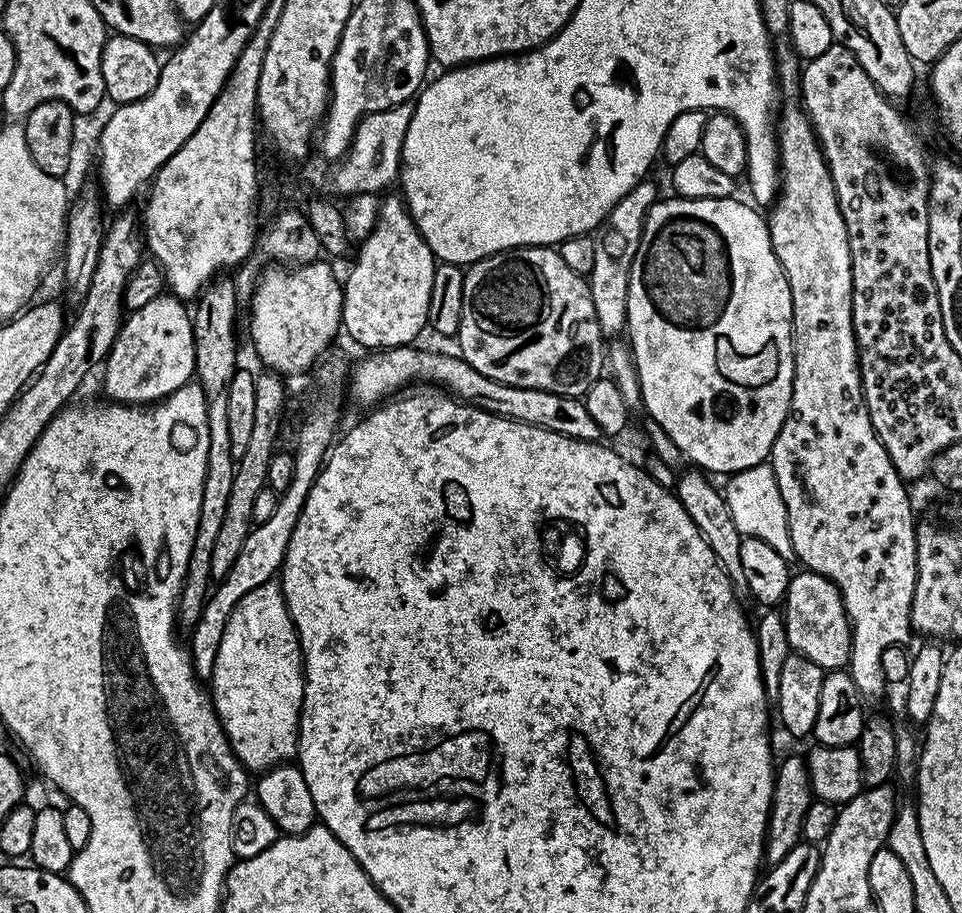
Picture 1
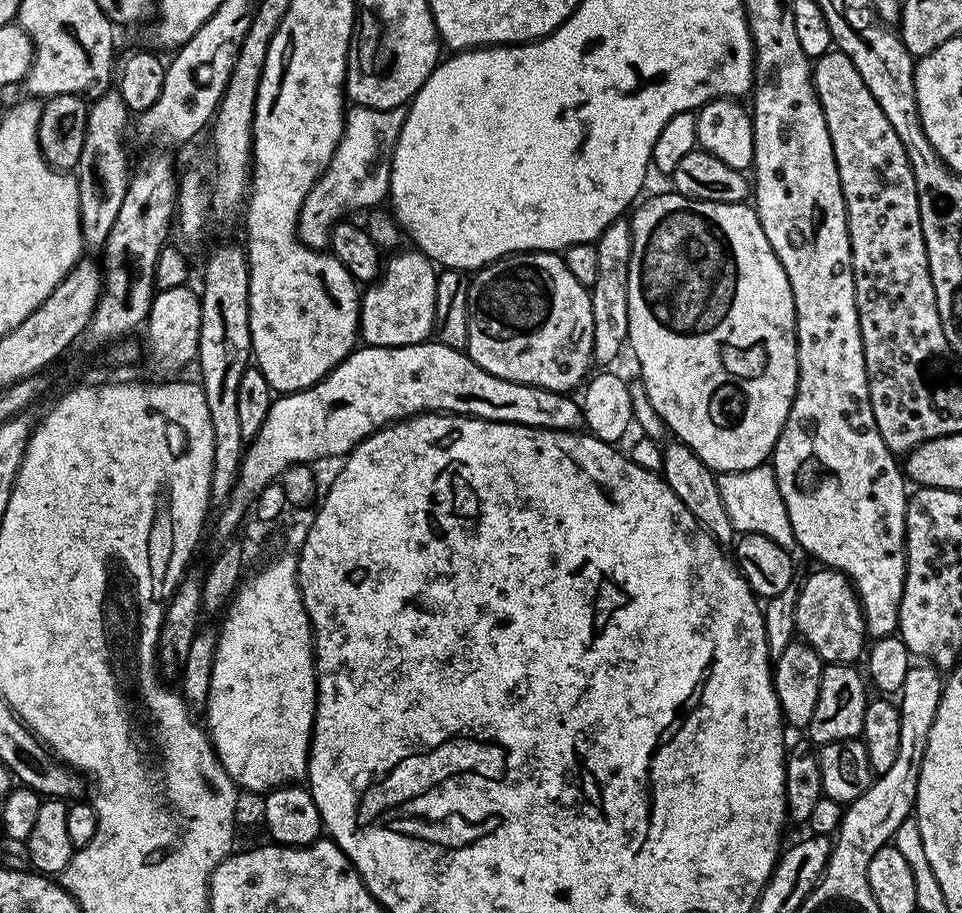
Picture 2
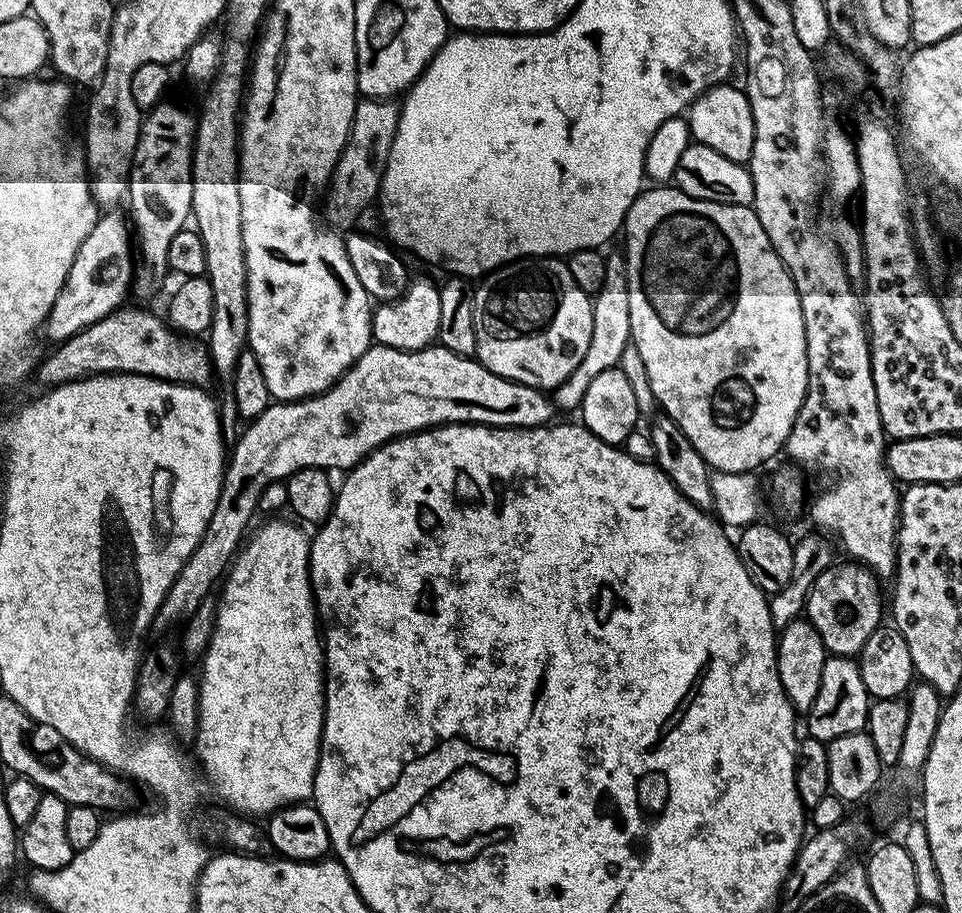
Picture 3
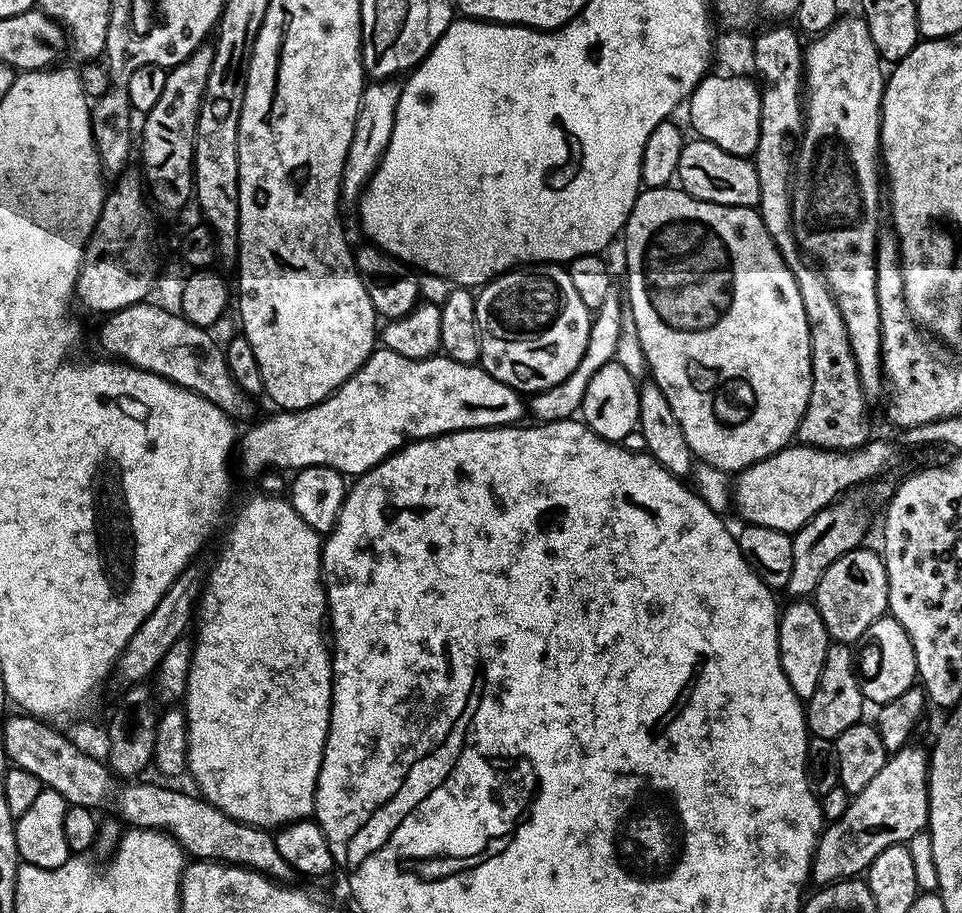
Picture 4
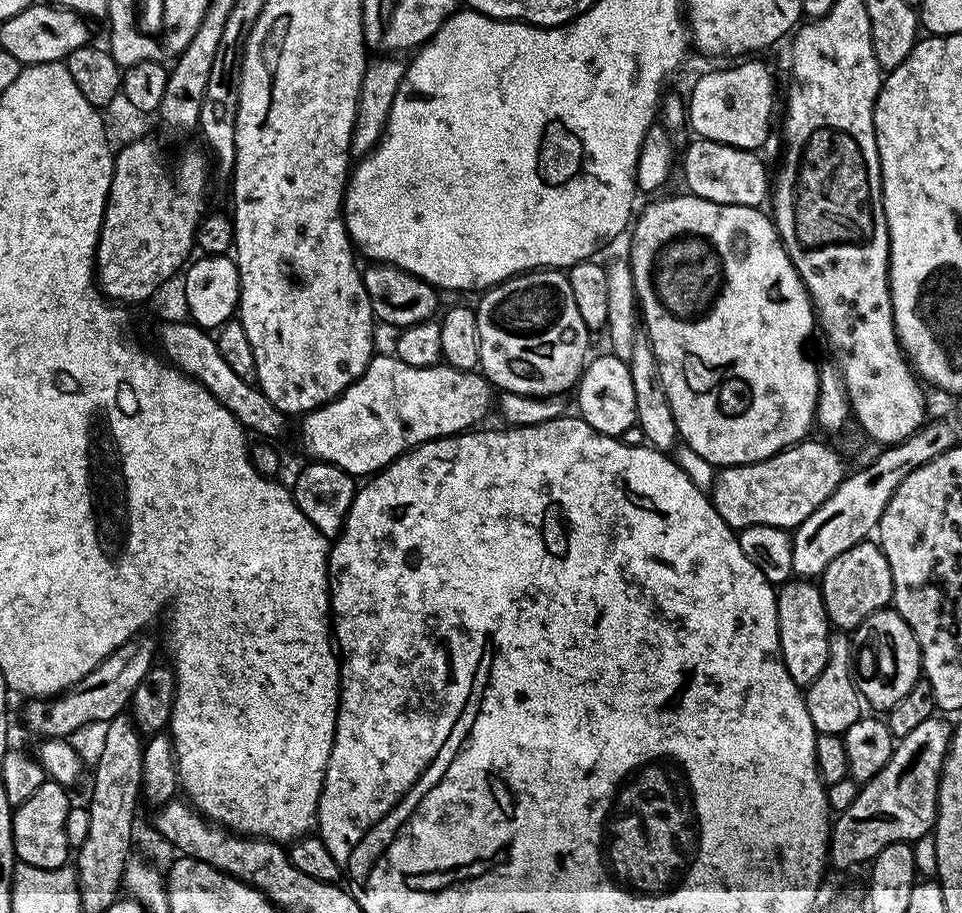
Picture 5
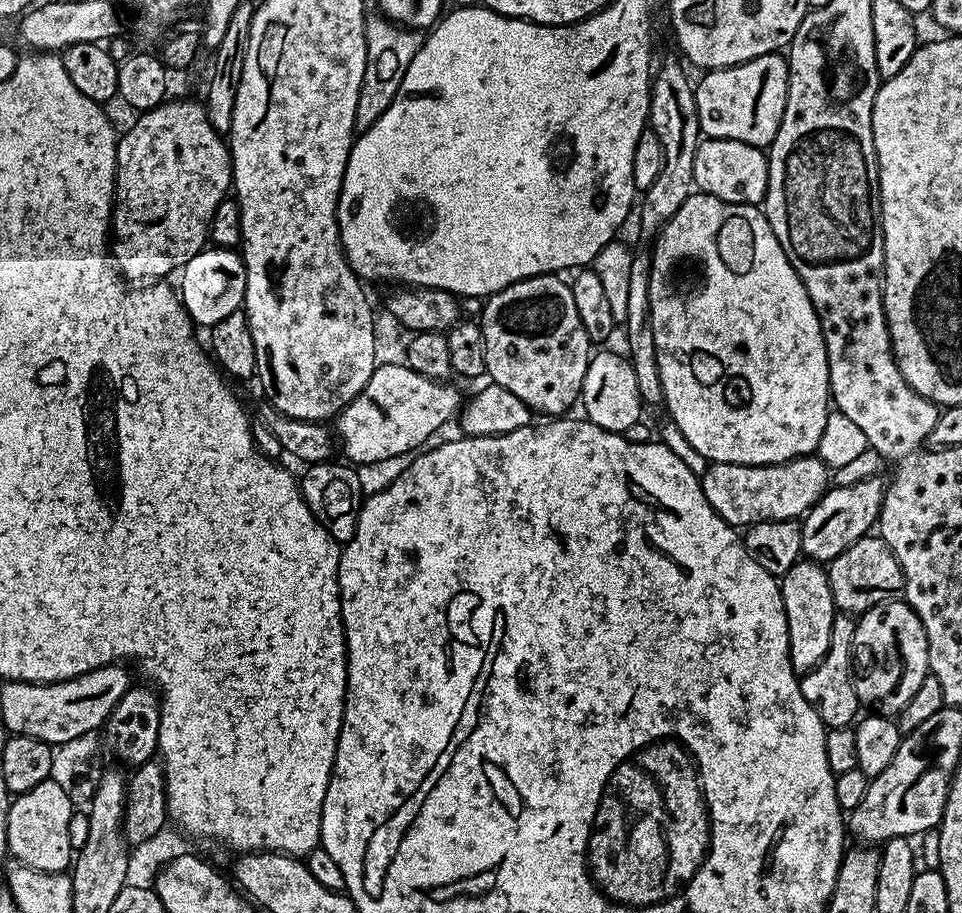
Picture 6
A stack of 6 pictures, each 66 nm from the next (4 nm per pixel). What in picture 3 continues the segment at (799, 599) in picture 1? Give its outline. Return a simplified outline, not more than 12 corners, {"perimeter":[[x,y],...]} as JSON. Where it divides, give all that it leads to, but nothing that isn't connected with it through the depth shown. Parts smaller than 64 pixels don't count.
{"perimeter":[[859,562],[812,583],[806,618],[834,656],[881,627],[880,584]]}

